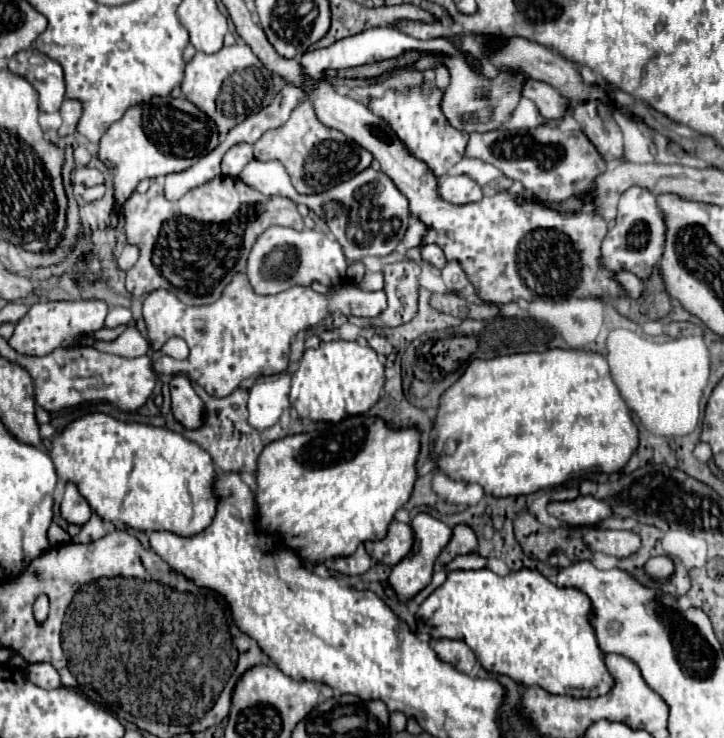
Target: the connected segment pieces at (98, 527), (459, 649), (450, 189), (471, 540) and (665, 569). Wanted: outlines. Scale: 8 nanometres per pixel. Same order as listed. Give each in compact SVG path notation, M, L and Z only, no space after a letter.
M94 514L94 516L82 526L80 534L72 538L72 542L82 542L82 544L86 544L86 542L94 542L94 540L106 536L106 534L108 534L108 530L106 530L106 526L104 526L104 520L102 520L98 514Z
M440 638L434 644L434 650L438 654L440 660L450 662L456 670L470 674L474 664L476 664L476 656L472 654L472 650L466 646L466 642L460 640L448 640L448 638Z
M466 174L442 176L438 192L444 200L448 200L452 204L468 204L468 202L482 200L482 188Z
M456 524L452 528L452 538L446 544L446 548L442 550L438 560L442 564L448 564L450 560L454 560L460 554L472 554L472 552L476 552L476 546L478 546L478 540L476 540L474 530L468 524Z
M658 556L658 558L650 558L646 564L644 564L646 572L652 576L652 578L658 578L658 580L664 580L672 574L674 570L674 564L668 556Z

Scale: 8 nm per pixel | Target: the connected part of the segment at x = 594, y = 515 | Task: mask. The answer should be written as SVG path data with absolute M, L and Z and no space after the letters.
M578 496L574 500L550 502L548 514L570 526L580 526L580 524L596 524L600 520L606 520L612 512L610 506L606 506L602 500L596 500L594 496Z

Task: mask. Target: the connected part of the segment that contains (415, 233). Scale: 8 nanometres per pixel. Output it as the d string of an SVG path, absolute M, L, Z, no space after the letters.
M410 215L408 230L406 230L404 238L402 238L404 248L406 248L406 250L410 250L412 246L418 246L418 244L422 242L424 232L426 232L426 226L424 226L424 224L418 220L417 216Z

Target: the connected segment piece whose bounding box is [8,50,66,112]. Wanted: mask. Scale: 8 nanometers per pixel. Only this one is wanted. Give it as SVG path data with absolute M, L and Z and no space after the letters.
M22 50L8 62L8 70L24 76L40 96L42 112L60 110L66 94L62 66L38 50Z

